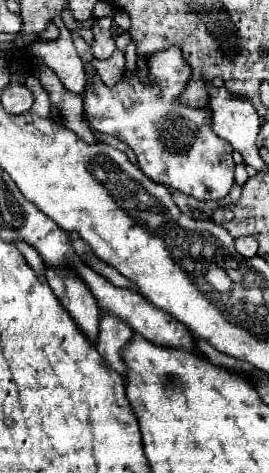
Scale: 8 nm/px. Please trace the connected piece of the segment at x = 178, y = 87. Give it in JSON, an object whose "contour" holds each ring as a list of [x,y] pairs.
{"contour":[[[170,46],[166,50],[154,52],[148,58],[146,68],[148,68],[148,82],[142,82],[138,78],[138,72],[134,72],[130,78],[122,78],[114,88],[108,88],[98,76],[92,78],[82,96],[84,114],[90,128],[104,132],[108,136],[118,136],[124,144],[128,144],[136,152],[138,166],[150,180],[180,190],[199,200],[222,200],[234,184],[232,146],[214,134],[210,106],[192,108],[180,102],[180,96],[186,90],[186,84],[192,76],[192,68],[184,60],[182,50],[178,46]]]}

